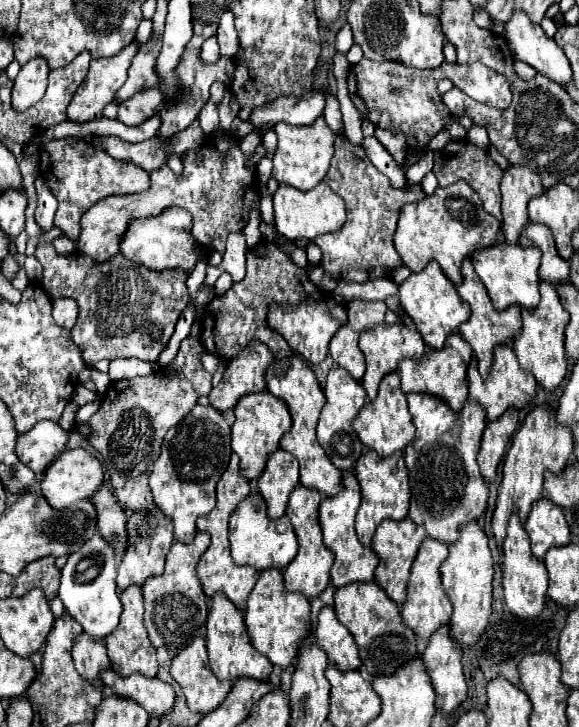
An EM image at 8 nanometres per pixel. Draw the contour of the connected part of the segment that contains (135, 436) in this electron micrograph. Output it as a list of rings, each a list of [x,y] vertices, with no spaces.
[[[186,337],[176,359],[168,367],[160,369],[160,375],[112,383],[102,399],[100,409],[88,421],[96,427],[96,435],[92,435],[90,445],[102,455],[114,495],[126,509],[136,511],[150,505],[152,493],[148,487],[148,475],[152,471],[152,463],[160,455],[160,443],[166,431],[188,415],[188,411],[198,403],[200,395],[208,395],[212,389],[212,375],[204,371],[198,357],[200,351],[200,339]]]

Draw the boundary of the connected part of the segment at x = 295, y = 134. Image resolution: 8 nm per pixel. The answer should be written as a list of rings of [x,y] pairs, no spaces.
[[[320,115],[320,119],[316,119],[316,123],[308,125],[308,127],[292,127],[288,123],[278,123],[274,127],[276,135],[278,135],[278,149],[274,153],[274,171],[272,177],[280,183],[292,185],[298,191],[308,191],[312,187],[316,187],[328,167],[330,167],[330,159],[334,155],[334,141],[336,141],[336,133],[328,127],[328,123],[324,121],[324,117]]]

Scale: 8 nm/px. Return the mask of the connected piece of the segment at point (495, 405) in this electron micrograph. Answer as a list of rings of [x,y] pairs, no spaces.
[[[506,345],[494,347],[494,359],[492,359],[492,367],[490,367],[488,377],[482,377],[478,373],[474,359],[470,361],[466,375],[468,375],[468,391],[470,391],[468,397],[472,401],[478,401],[486,409],[486,415],[490,421],[498,419],[510,405],[522,409],[528,401],[532,401],[532,397],[536,397],[536,379],[532,379],[532,375],[528,375],[526,371],[520,369],[514,351]]]

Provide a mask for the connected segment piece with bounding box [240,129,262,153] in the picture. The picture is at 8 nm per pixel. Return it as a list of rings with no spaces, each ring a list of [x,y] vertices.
[[[256,129],[256,131],[252,131],[252,133],[248,133],[244,139],[242,139],[242,143],[240,143],[240,149],[244,151],[244,153],[250,153],[252,149],[256,149],[256,145],[260,143],[260,129]]]

